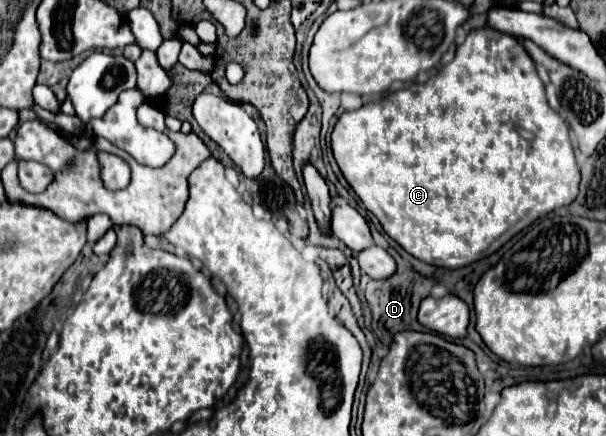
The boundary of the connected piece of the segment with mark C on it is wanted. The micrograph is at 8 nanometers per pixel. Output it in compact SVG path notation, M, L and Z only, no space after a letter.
M489 26L471 30L467 34L465 42L457 48L453 62L443 66L441 72L435 78L431 78L429 82L411 84L409 88L397 90L379 102L367 102L359 110L343 112L331 134L331 148L333 148L333 156L339 164L345 180L355 190L355 194L361 198L363 206L377 216L383 230L397 244L401 244L403 250L407 250L411 256L419 258L421 262L435 264L441 268L463 268L485 256L491 256L505 242L509 242L517 232L527 228L533 220L537 220L543 214L549 214L555 208L571 204L575 200L575 196L579 194L581 174L579 174L579 166L575 162L573 146L569 140L569 126L547 104L543 82L537 76L535 64L533 64L531 56L527 54L527 50L517 42L515 36L503 34L499 30L489 30Z

